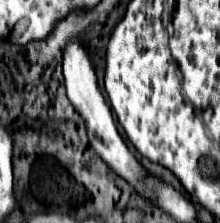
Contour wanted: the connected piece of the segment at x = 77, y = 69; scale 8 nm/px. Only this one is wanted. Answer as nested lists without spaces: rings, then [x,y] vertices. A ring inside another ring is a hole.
[[[77,36],[69,38],[69,42],[65,44],[63,48],[63,76],[65,76],[65,86],[67,86],[67,96],[71,100],[71,104],[75,106],[75,110],[85,118],[87,122],[87,134],[91,138],[91,146],[93,150],[121,176],[125,178],[141,196],[145,196],[145,188],[141,184],[141,176],[145,174],[145,168],[135,160],[135,156],[129,152],[127,144],[123,142],[123,138],[119,136],[117,132],[117,126],[113,122],[113,116],[111,116],[111,110],[109,106],[105,104],[105,98],[103,94],[99,92],[99,86],[97,86],[97,78],[95,78],[95,70],[89,62],[89,56],[87,52],[83,50],[83,44]]]

